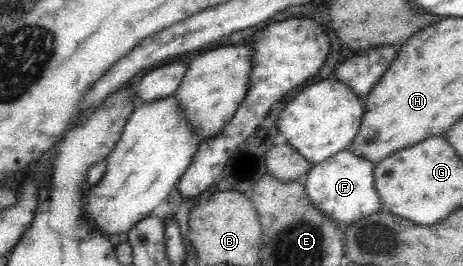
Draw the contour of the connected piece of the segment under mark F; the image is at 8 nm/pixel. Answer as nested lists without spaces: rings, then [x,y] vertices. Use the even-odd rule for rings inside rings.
[[[345,149],[327,158],[327,161],[311,166],[310,171],[302,178],[310,204],[342,229],[375,215],[375,212],[381,211],[382,204],[374,187],[374,165],[361,155]]]

